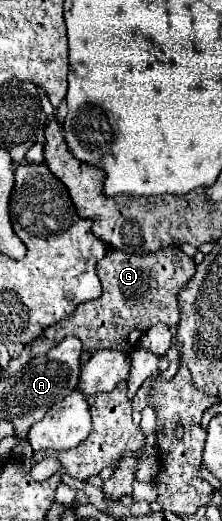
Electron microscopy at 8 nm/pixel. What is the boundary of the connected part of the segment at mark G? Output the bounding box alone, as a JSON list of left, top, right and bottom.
[44,248,193,354]

